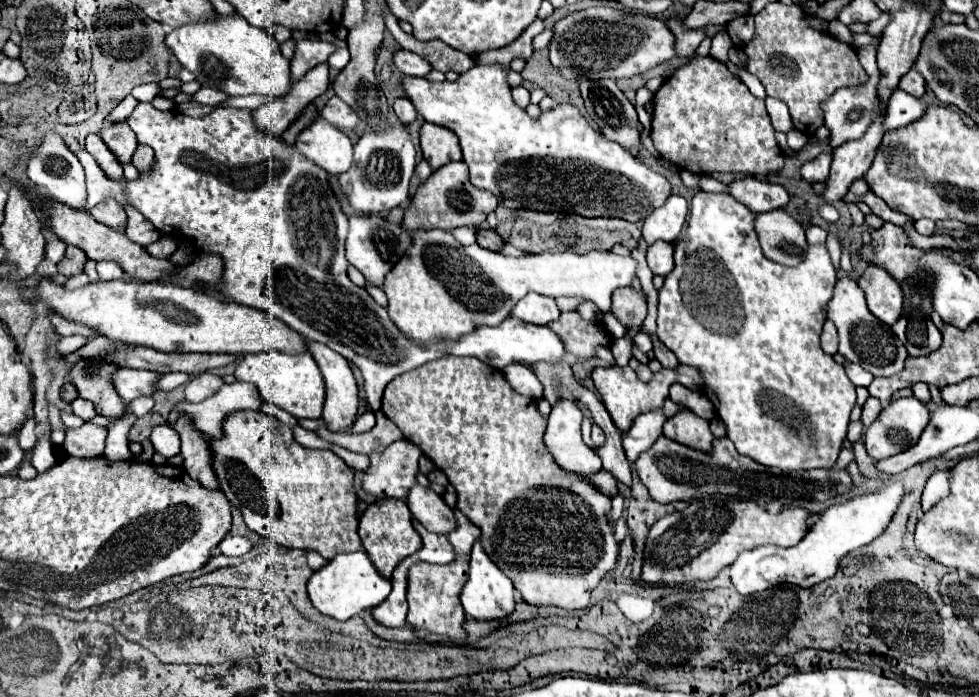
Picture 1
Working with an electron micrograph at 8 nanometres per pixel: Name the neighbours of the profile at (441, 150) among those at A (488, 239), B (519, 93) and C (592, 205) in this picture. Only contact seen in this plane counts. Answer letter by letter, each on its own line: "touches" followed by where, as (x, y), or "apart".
A: apart
B: apart
C: touches (453, 133)

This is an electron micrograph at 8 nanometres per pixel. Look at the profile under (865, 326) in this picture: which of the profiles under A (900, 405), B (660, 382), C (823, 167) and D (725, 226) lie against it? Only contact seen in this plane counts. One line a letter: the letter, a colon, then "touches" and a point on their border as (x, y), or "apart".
A: apart
B: apart
C: apart
D: touches (832, 292)

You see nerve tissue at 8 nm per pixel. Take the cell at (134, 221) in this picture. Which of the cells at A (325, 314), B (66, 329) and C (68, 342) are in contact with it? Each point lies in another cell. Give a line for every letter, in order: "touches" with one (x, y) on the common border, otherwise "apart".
A: touches (145, 218)
B: apart
C: apart

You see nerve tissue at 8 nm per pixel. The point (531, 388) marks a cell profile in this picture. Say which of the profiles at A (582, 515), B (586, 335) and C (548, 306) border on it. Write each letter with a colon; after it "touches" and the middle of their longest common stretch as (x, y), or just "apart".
A: touches (515, 390)
B: apart
C: apart

